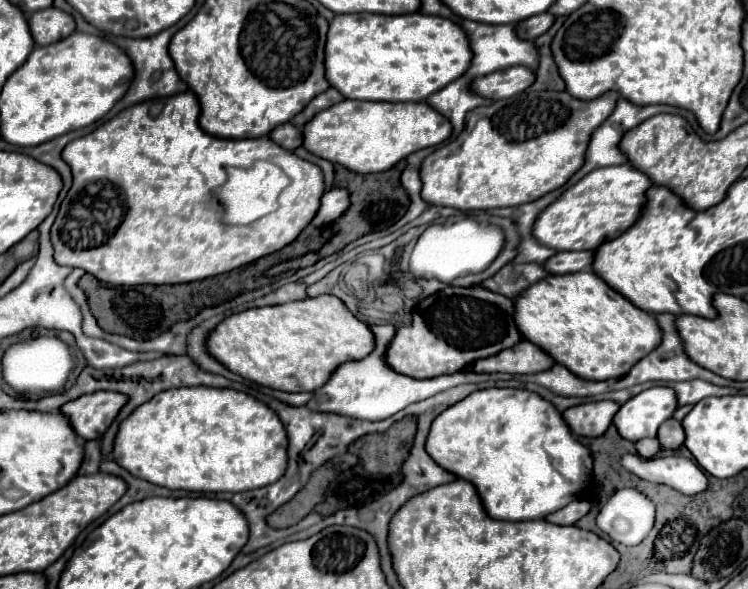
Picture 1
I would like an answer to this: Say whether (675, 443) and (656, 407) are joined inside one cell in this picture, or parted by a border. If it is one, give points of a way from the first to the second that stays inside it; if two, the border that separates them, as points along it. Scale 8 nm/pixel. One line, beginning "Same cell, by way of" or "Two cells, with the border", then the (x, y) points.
Two cells, with the border (658, 438), (658, 430), (660, 429), (660, 426), (665, 421), (667, 421), (667, 419), (671, 418)

